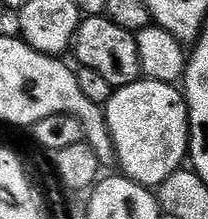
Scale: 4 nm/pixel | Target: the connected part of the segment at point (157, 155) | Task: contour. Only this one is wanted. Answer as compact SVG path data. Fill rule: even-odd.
M141 77L130 85L117 87L104 107L104 120L108 123L119 170L135 183L149 189L159 188L185 166L188 104L179 86Z

